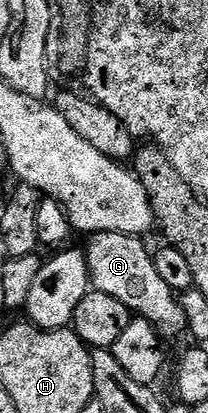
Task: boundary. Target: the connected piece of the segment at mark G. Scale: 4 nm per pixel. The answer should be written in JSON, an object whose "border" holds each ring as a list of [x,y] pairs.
{"border":[[[104,232],[91,235],[87,242],[84,253],[93,289],[120,300],[133,315],[152,323],[163,339],[169,340],[185,333],[186,321],[181,303],[157,274],[153,253],[150,248],[146,248],[141,237]]]}

